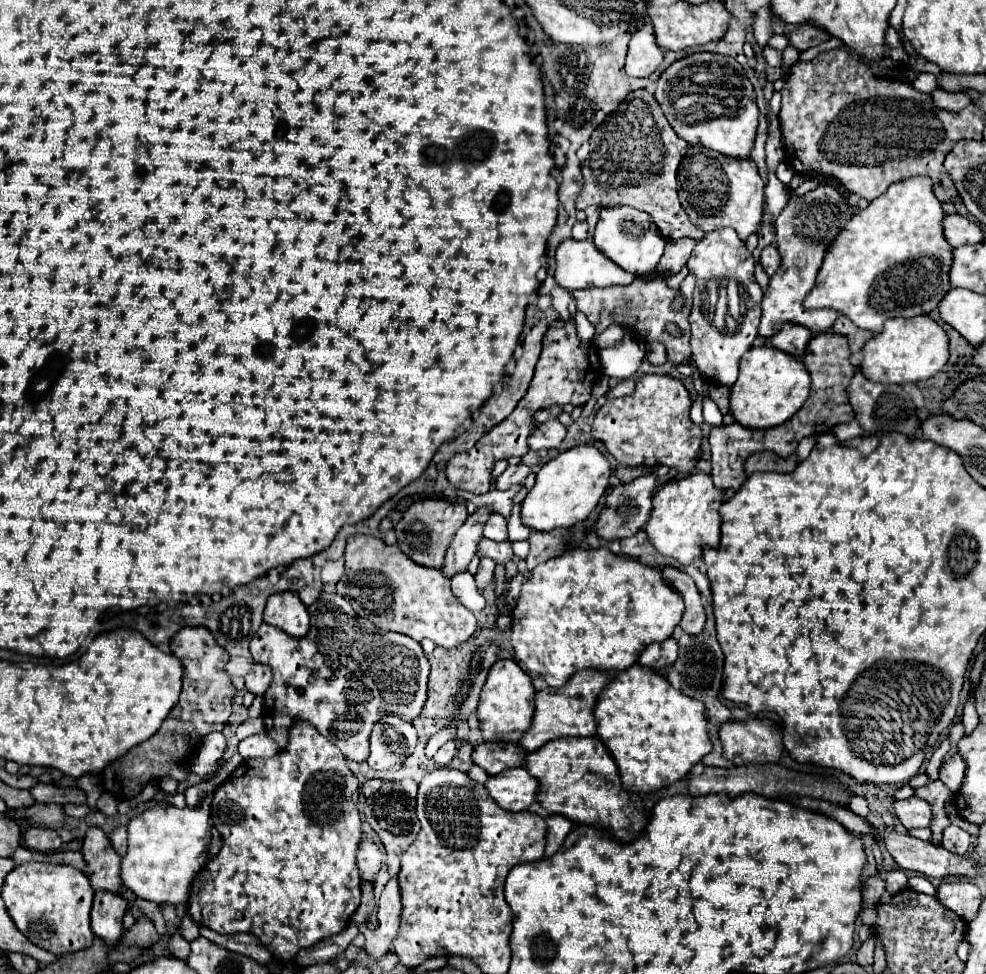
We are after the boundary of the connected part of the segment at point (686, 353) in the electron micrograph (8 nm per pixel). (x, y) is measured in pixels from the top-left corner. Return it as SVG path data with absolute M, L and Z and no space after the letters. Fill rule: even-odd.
M691 274L681 282L679 290L671 290L665 284L663 276L655 276L651 282L643 282L641 278L635 278L633 284L629 286L611 286L611 288L589 288L589 290L577 290L573 292L575 300L577 300L577 308L581 312L585 312L585 316L589 318L591 324L599 324L599 314L601 310L609 310L613 314L615 324L619 326L627 326L629 330L633 330L643 342L653 342L653 340L661 340L667 346L667 358L673 364L683 364L689 360L691 350L689 350L689 306L691 306L691 294L693 294L693 286L695 286L695 278L691 278ZM677 296L683 296L685 302L681 306L681 310L673 310L671 304L675 302ZM665 324L677 324L681 330L681 336L675 338L671 334L665 332Z

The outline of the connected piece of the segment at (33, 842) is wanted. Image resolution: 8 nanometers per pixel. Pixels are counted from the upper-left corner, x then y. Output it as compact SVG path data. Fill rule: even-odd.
M29 828L23 834L23 844L37 852L57 852L61 848L61 838L57 830L51 828Z

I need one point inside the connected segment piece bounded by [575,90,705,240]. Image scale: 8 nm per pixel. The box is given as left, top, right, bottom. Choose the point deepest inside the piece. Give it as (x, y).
(634, 157)

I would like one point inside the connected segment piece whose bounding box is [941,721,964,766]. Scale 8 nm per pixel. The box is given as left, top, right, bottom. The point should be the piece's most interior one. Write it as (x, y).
(956, 733)

